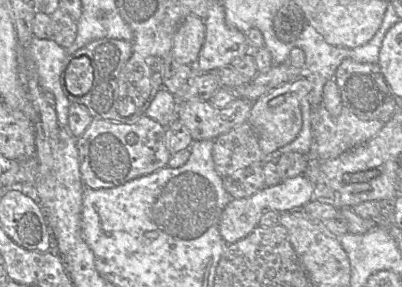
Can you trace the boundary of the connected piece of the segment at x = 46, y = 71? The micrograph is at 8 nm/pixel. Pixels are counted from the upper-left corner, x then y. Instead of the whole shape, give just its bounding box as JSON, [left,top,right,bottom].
[24,36,71,128]

